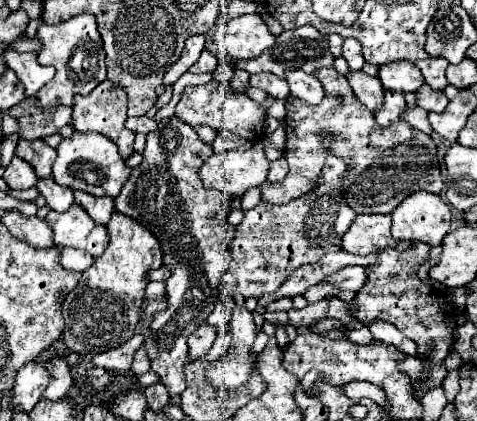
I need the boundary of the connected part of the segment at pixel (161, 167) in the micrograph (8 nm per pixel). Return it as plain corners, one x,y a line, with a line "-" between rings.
177,116
165,118
157,130
147,134
143,162
129,174
115,200
117,212
141,222
159,240
165,254
163,264
173,270
167,280
169,308
153,318
151,330
145,336
151,370
161,376
161,384
167,386
171,396
185,390
183,366
187,362
187,336
207,320
221,300
219,282
231,262
229,240
235,230
227,222
231,214
229,198
225,202
221,192
205,190
197,176
211,154
213,148
189,124

